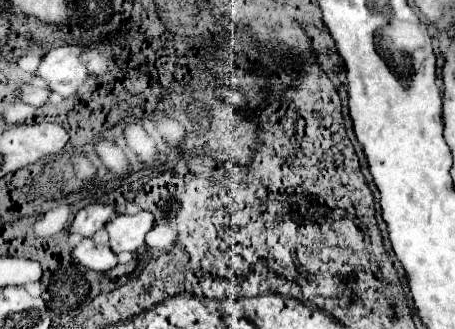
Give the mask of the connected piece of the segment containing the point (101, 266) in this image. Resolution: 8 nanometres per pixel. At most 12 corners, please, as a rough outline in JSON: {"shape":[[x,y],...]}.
{"shape":[[83,238],[73,262],[105,272],[117,266],[117,254],[103,240]]}

